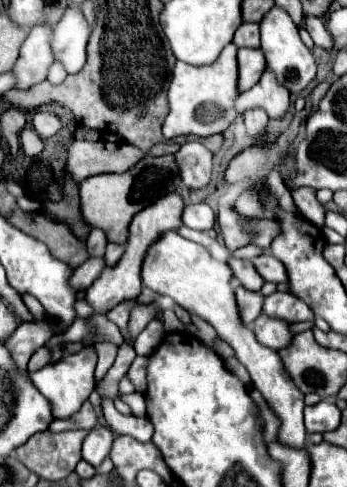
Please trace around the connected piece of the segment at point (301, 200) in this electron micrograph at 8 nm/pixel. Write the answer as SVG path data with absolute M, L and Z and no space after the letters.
M299 187L299 189L293 189L291 191L291 197L299 209L299 213L309 219L311 223L323 227L325 225L325 207L323 203L319 203L317 195L313 189L309 187Z

